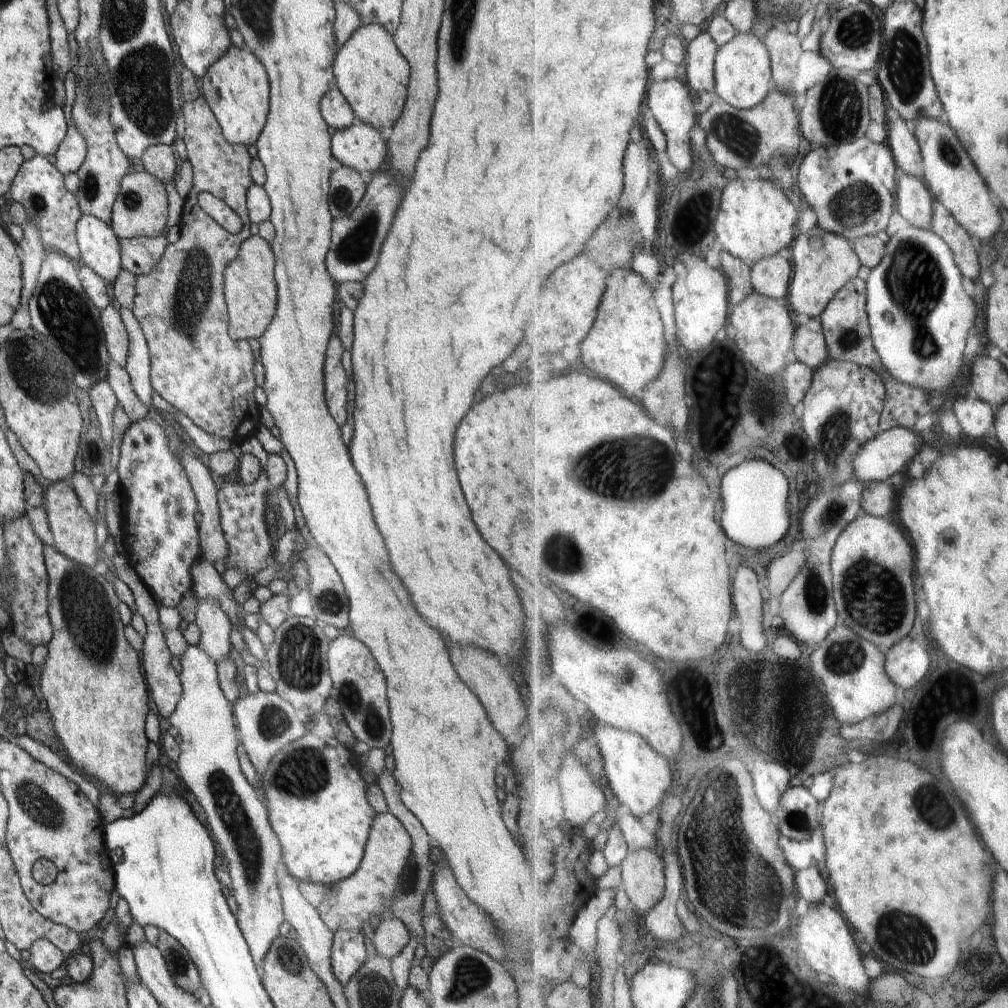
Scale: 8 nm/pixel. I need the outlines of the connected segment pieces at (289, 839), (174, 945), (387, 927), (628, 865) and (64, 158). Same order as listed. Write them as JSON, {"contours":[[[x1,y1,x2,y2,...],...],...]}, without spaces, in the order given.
{"contours":[[[309,732,274,754,264,774,265,805,270,826,282,846,282,862,294,878,327,887,342,882,358,870,372,820,376,818,367,799,366,783,358,767,357,755,342,746,336,737,319,737]],[[159,930,160,936,156,946,167,960,167,966,172,978,176,980,176,986,182,990,193,993,198,986,202,986,200,972,190,958,186,949,165,930]],[[385,918,370,933,372,948,380,958,392,959,407,946,410,932,400,920]],[[654,849,629,852,621,867,622,887,643,918,667,894,666,864,662,854,654,852]],[[74,121,68,124,66,136,55,152,55,157,54,166,58,168,58,172,62,176,76,173,82,166,84,158,86,158,86,142,84,142,82,134,76,130]]]}

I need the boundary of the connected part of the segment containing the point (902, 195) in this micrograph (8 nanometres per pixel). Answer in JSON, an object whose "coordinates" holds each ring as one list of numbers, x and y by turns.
{"coordinates":[[899,169,898,212,904,215,914,226,932,229,935,221,935,195,927,183,906,170]]}

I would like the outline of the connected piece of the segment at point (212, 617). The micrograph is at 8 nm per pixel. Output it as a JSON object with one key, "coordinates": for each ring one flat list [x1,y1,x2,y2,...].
{"coordinates":[[214,598,198,601,194,623,200,628,198,648,204,654,208,654,214,660,214,664,230,656,232,624,226,612,220,608,220,604]]}

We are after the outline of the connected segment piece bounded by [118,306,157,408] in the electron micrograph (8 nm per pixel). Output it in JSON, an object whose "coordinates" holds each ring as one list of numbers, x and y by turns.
{"coordinates":[[126,308,118,310,128,334,126,372,136,396,151,408,157,401,151,385,151,362,145,336,134,313]]}

